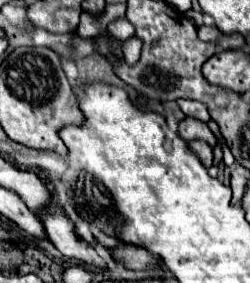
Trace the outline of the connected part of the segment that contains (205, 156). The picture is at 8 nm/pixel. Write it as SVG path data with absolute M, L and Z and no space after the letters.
M191 141L189 147L191 147L191 151L195 151L199 155L201 163L205 167L211 167L213 165L213 149L211 149L211 145L207 145L205 141Z

